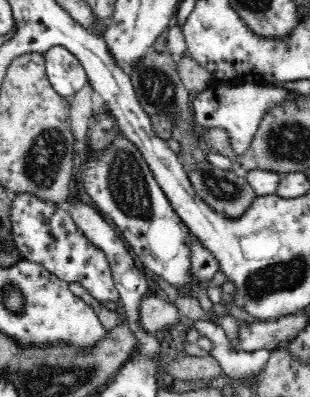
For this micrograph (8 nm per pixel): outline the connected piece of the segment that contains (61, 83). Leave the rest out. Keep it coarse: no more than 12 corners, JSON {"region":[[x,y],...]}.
{"region":[[62,46],[43,54],[53,89],[66,98],[88,82],[81,62]]}

